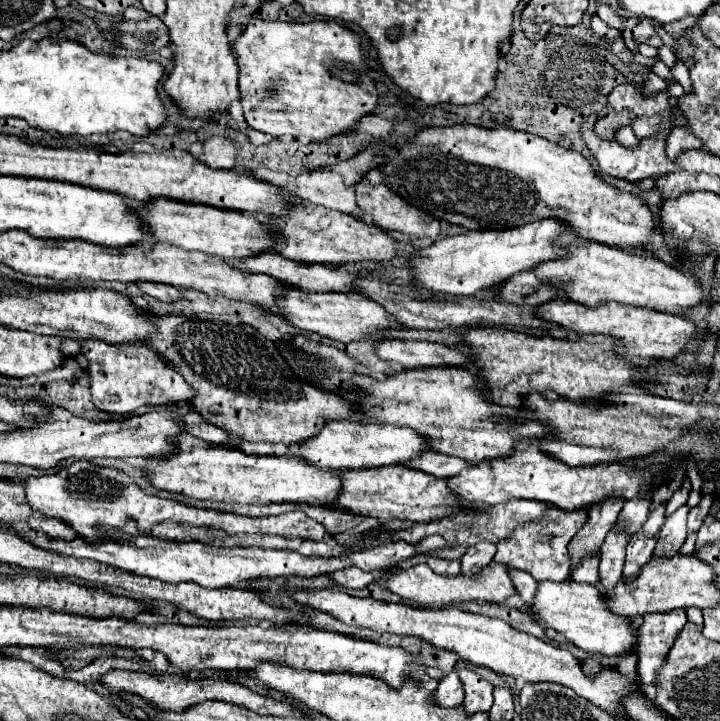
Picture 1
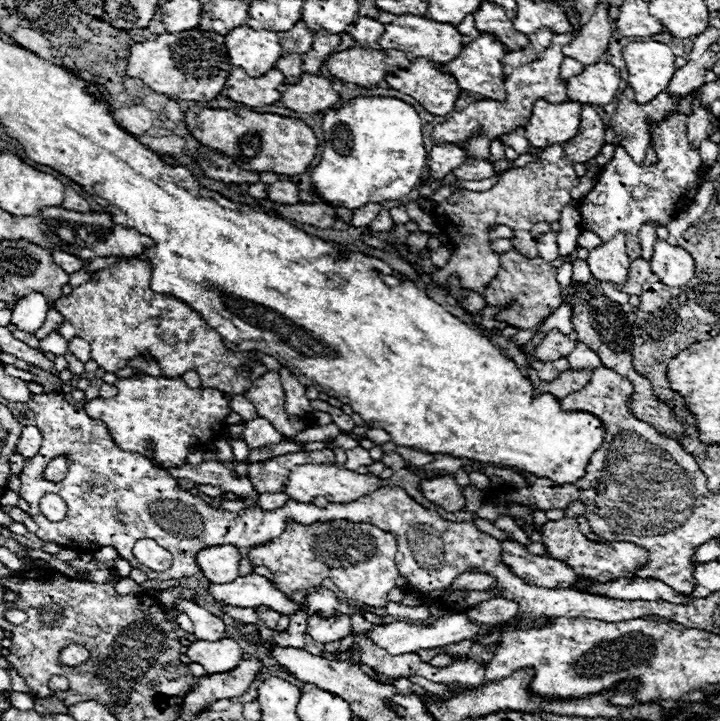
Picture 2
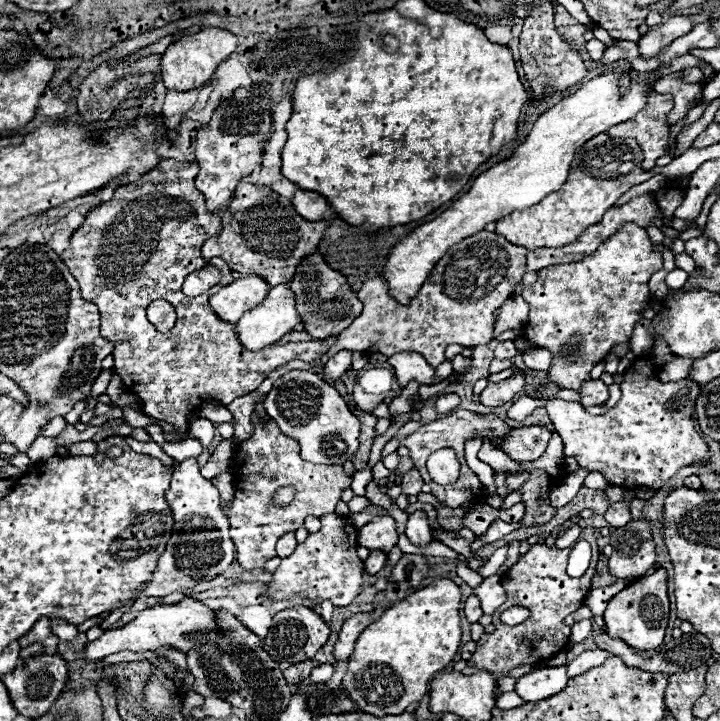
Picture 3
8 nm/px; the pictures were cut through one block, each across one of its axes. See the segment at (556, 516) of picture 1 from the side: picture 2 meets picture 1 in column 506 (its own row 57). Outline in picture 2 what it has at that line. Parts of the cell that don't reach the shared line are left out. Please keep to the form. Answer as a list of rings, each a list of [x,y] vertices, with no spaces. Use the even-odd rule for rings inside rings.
[[[575,33],[554,34],[550,46],[540,54],[538,60],[524,64],[520,68],[514,68],[510,76],[506,76],[504,88],[508,98],[504,102],[498,100],[478,100],[466,106],[462,112],[456,112],[448,122],[436,124],[432,132],[432,142],[434,144],[464,144],[466,142],[466,152],[472,158],[488,158],[490,156],[490,142],[500,138],[502,134],[508,134],[520,126],[526,126],[532,114],[532,106],[538,98],[550,100],[550,102],[564,102],[566,98],[566,82],[560,78],[560,64],[564,60],[562,46],[566,46]],[[482,130],[480,136],[476,132]]]

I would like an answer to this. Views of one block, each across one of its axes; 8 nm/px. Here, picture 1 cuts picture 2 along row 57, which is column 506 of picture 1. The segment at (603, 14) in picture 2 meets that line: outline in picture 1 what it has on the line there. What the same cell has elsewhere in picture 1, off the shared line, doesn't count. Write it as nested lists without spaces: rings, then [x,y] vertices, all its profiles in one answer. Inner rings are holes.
[[[490,562],[482,572],[480,578],[470,578],[470,576],[438,576],[434,574],[426,564],[416,564],[408,570],[404,568],[392,568],[388,572],[386,588],[406,600],[414,600],[422,606],[430,608],[440,608],[440,606],[456,606],[458,602],[494,602],[494,604],[504,604],[506,600],[516,596],[516,586],[512,584],[512,576],[506,568],[506,564]]]

